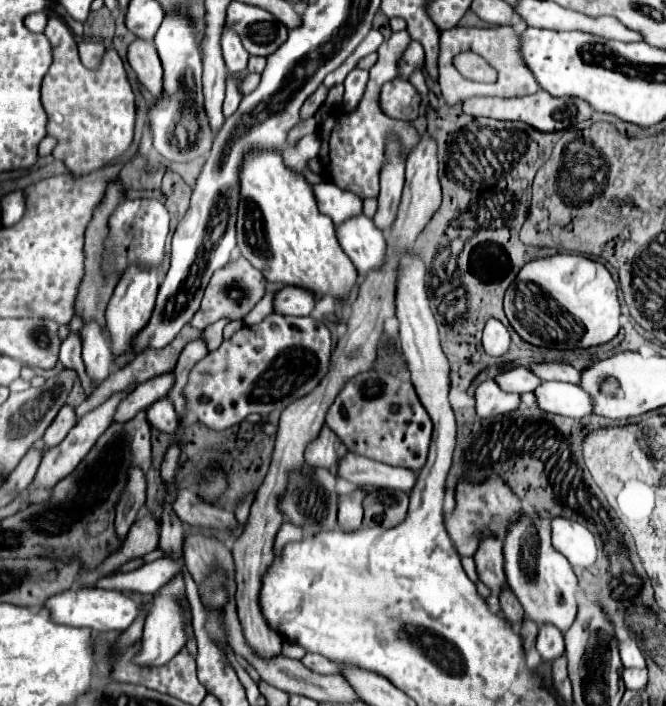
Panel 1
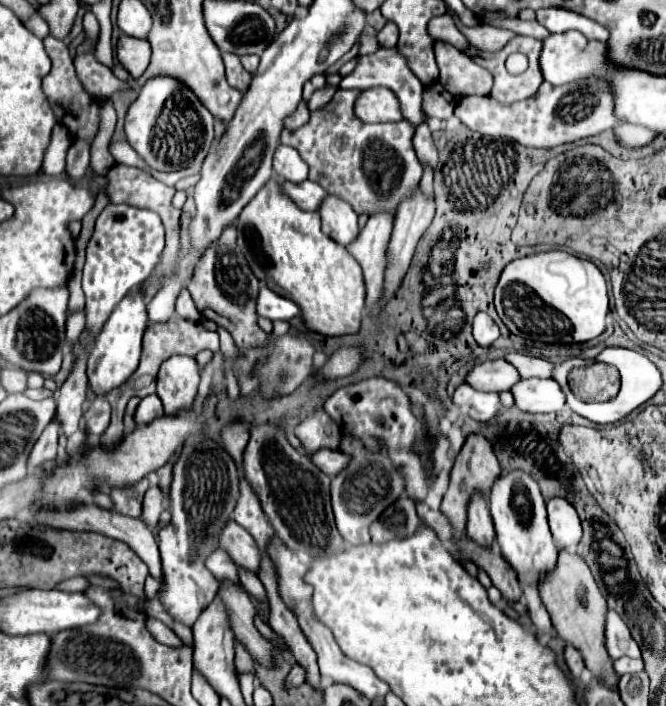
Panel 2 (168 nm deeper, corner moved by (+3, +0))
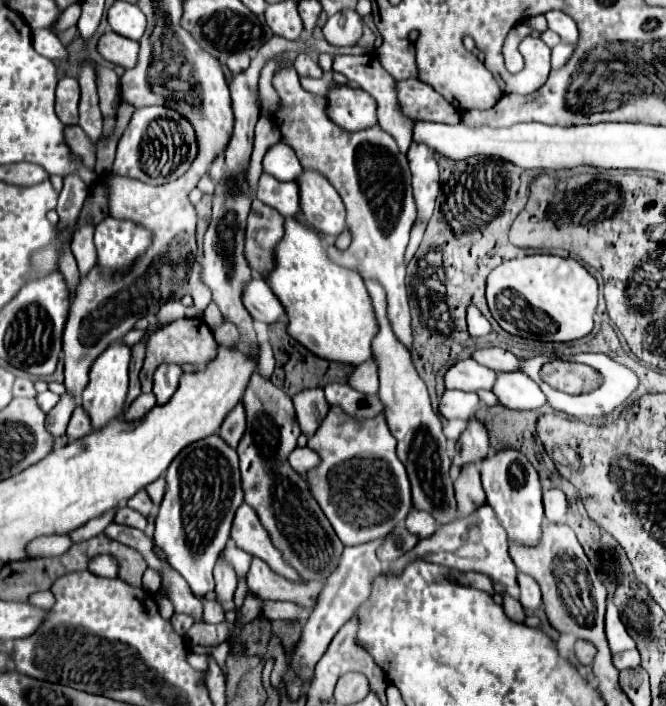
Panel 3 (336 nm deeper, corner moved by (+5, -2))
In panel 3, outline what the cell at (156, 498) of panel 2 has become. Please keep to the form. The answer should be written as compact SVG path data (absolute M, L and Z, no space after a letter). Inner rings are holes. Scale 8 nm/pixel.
M164 475L146 487L146 491L148 491L148 495L150 495L150 499L154 501L156 507L160 505L160 501L162 501L162 497L164 497L164 489L166 489L166 479L164 479Z

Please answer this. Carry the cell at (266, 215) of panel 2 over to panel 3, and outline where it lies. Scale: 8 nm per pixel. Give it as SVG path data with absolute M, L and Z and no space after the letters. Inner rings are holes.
M294 217L286 219L286 233L276 245L276 269L268 277L268 285L274 295L284 303L288 315L288 335L304 345L320 359L328 359L344 365L360 365L372 359L372 335L376 335L376 315L372 313L372 299L366 291L362 277L356 271L348 271L326 257L326 247L320 237L308 227L308 223Z

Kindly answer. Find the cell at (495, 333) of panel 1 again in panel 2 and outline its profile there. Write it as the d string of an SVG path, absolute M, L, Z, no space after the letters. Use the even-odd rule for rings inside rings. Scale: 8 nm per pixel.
M478 313L474 317L474 339L476 339L476 343L480 347L490 347L498 337L500 337L500 329L492 321L492 317L486 313Z

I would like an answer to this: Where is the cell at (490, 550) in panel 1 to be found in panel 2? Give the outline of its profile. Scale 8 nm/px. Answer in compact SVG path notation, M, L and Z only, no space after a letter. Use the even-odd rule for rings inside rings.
M474 495L470 501L470 511L468 511L468 525L466 525L466 535L480 547L492 547L494 543L494 523L488 511L488 499L482 495Z

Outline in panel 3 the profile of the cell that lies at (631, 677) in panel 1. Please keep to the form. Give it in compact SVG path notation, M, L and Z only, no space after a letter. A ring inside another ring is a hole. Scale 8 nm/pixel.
M636 649L624 651L620 655L614 655L612 663L614 663L616 669L634 669L634 667L640 665L640 653Z

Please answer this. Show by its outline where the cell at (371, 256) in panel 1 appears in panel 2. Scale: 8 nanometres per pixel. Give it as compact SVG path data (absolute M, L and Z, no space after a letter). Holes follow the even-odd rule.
M328 195L320 209L322 217L322 231L332 237L338 245L350 245L358 233L358 215L356 211L342 199L336 199L334 195Z

